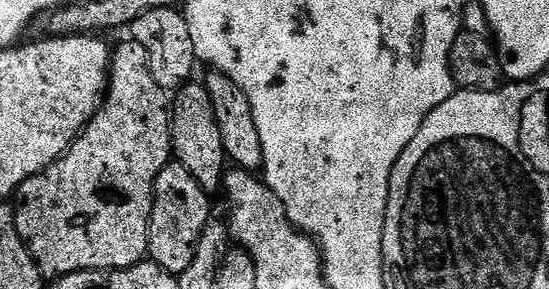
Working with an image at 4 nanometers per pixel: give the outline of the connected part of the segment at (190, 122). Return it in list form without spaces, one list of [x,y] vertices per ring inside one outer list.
[[[189,83],[175,90],[172,110],[172,148],[175,160],[209,195],[221,192],[226,172],[226,158],[222,147],[222,131],[218,131],[218,119],[214,119],[214,103],[210,103],[210,91],[202,83]]]

